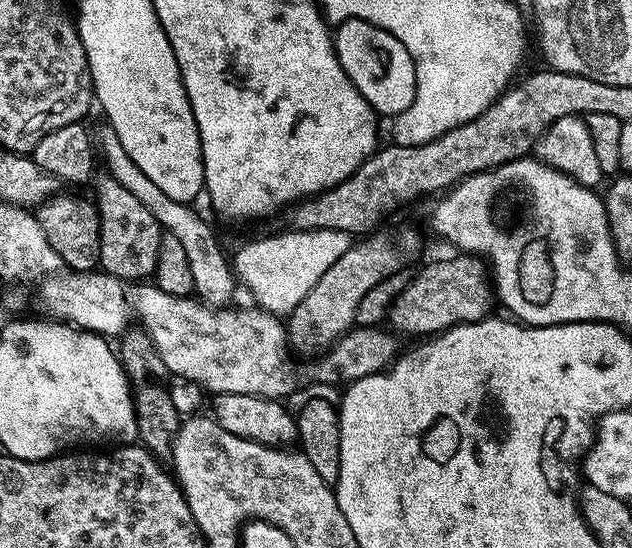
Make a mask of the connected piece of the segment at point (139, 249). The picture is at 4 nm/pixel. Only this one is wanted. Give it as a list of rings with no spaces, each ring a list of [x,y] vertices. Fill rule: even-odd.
[[[109,176],[100,178],[93,183],[92,195],[98,207],[98,266],[105,273],[123,280],[149,279],[156,268],[156,256],[164,233],[162,226],[156,216],[124,188],[124,184]]]

